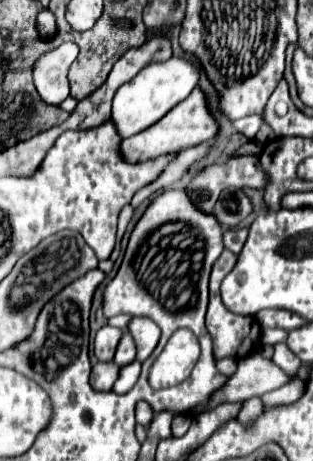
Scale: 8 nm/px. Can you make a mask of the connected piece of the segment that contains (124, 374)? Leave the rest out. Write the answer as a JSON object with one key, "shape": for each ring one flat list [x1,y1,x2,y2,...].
{"shape":[[134,361,134,363,122,367,120,375,118,375,118,379,116,379,114,387,112,387,112,391,114,393,118,393,118,391,130,391,134,387,134,383,138,381,138,375,140,375,140,361]]}

